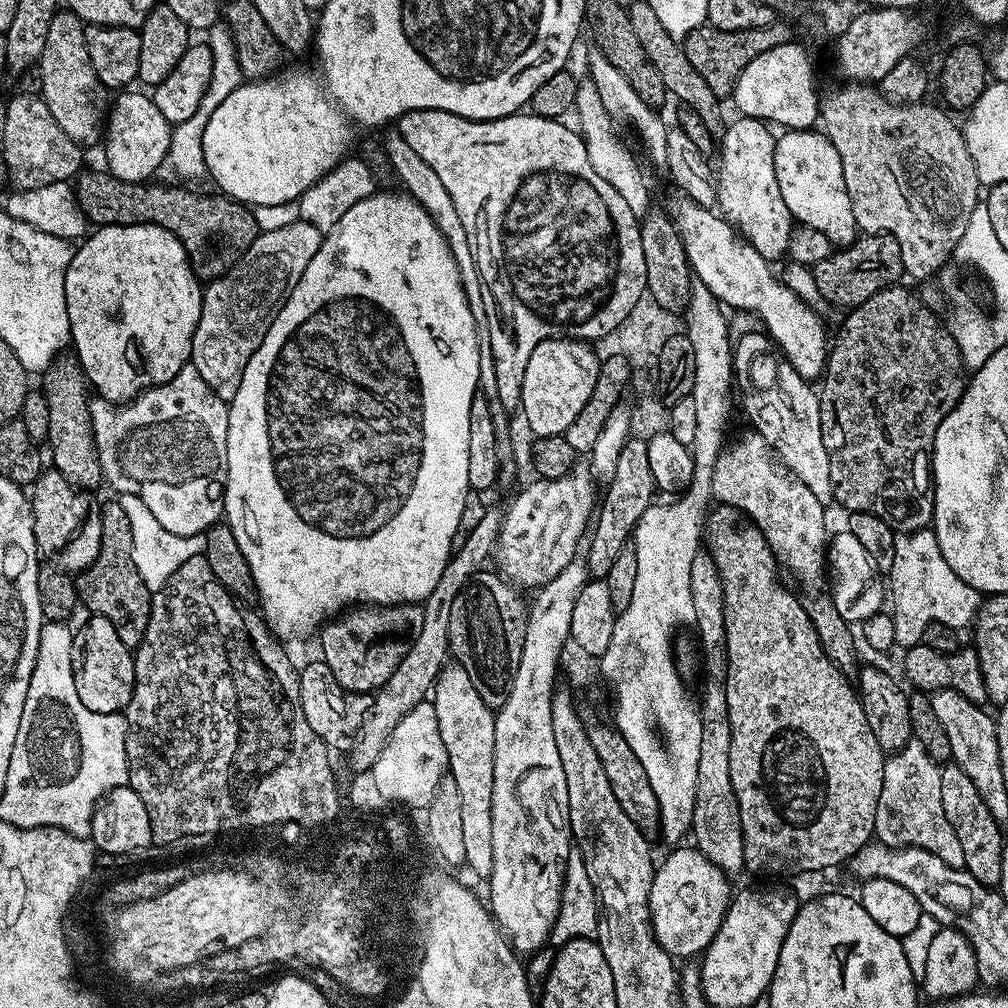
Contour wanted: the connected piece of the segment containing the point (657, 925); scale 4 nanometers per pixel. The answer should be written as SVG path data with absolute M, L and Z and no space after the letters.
M684 846L673 847L676 849L664 861L661 859L655 869L650 888L649 914L657 942L671 957L699 957L710 946L714 934L718 934L720 923L728 913L734 888L728 885L726 873L714 866L710 858L703 856L699 848L680 847Z

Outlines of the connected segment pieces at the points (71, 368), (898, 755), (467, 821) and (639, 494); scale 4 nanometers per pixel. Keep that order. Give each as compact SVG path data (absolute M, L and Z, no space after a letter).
M61 354L56 361L43 373L42 391L46 402L50 406L50 430L46 447L52 451L51 467L66 478L75 488L81 490L96 490L102 484L104 475L98 462L96 443L92 433L92 419L90 418L90 385L88 377L84 375L79 360L72 354Z
M913 738L901 752L893 752L884 761L882 794L878 794L878 810L874 814L875 839L889 846L911 846L930 850L951 868L963 868L962 842L942 810L941 765L930 758L923 746Z
M449 662L444 665L434 685L434 703L436 721L442 734L442 746L448 755L448 772L454 786L458 786L458 794L462 794L462 842L466 845L464 864L472 867L481 878L492 875L494 862L494 818L492 817L492 795L494 794L494 722L493 709L474 690L474 682L470 682L470 674L461 664Z
M629 438L620 445L622 446L616 456L616 465L610 469L610 479L603 489L604 501L601 504L599 501L594 527L590 532L588 575L592 578L606 578L610 574L610 566L614 566L618 554L622 554L622 550L629 547L636 531L636 523L654 502L655 496L652 495L657 495L658 492L650 474L647 439Z

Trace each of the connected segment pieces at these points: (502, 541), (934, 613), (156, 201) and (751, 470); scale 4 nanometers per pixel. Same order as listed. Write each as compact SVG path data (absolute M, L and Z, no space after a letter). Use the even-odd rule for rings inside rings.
M577 466L562 478L533 481L517 494L508 512L506 508L503 513L494 556L500 559L499 571L509 581L539 590L566 569L580 540L585 539L594 516L592 495L598 492L598 485L588 466Z
M920 529L914 533L896 532L894 540L894 563L888 573L890 580L898 585L900 595L893 610L896 622L895 638L897 645L909 648L924 639L925 628L940 623L957 630L963 630L975 621L982 604L980 594L968 583L958 578L958 574L942 557L935 532Z
M88 172L75 177L75 207L84 213L84 219L92 226L105 224L157 224L170 230L182 242L192 267L192 273L201 282L218 279L236 265L238 258L254 242L258 234L255 215L245 205L223 195L199 196L184 188L171 188L157 182L126 182L117 180L111 172Z
M747 431L721 452L714 466L713 497L721 505L748 515L747 519L766 538L781 569L789 568L800 580L816 576L820 571L823 573L830 539L828 524L824 521L826 505L810 494L810 486L803 484L777 463L772 448L760 432Z

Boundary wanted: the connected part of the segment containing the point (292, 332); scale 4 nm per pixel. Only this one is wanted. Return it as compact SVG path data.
M377 190L371 196L362 198L355 206L350 206L342 218L321 239L318 254L310 258L310 266L306 266L306 274L294 286L286 306L274 318L266 338L262 338L262 346L254 350L246 370L242 374L242 382L238 386L238 394L228 404L228 437L226 438L226 458L228 459L228 480L224 484L224 516L230 530L234 530L234 539L242 549L242 554L250 566L250 574L256 583L258 608L262 619L277 637L304 636L307 632L315 633L329 618L335 617L341 610L349 606L391 606L394 604L419 604L428 597L430 590L438 586L438 578L442 578L442 570L446 570L449 559L452 557L451 544L456 542L458 518L462 515L462 506L470 494L467 480L469 469L469 439L470 439L470 406L471 399L478 391L479 385L479 334L474 330L474 315L470 306L466 304L467 296L463 292L462 282L459 278L458 266L446 238L439 232L438 226L433 222L430 214L409 194L403 191L383 192Z

